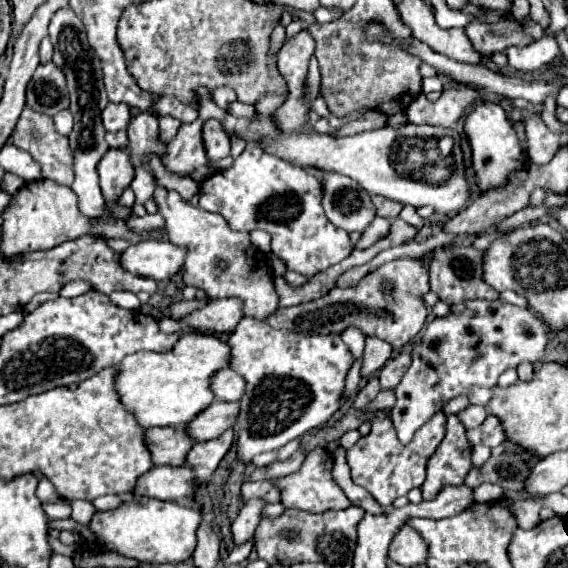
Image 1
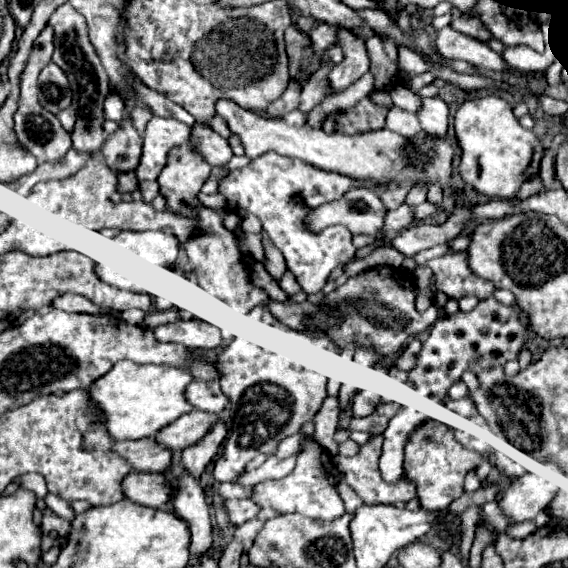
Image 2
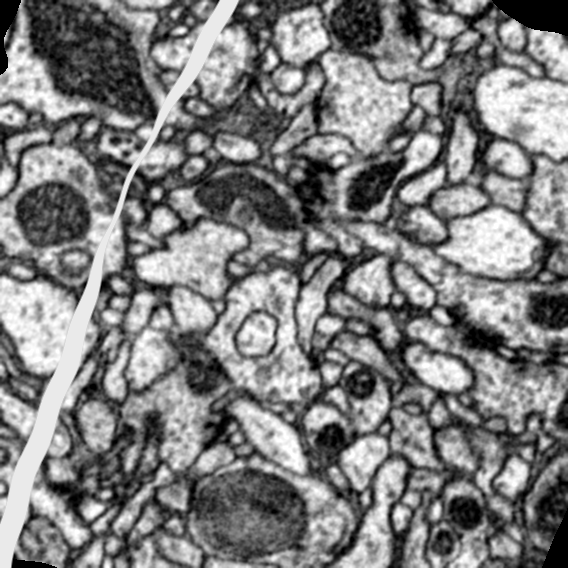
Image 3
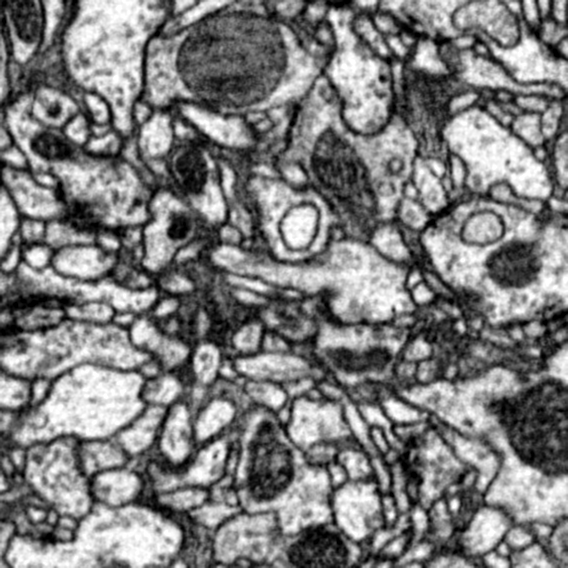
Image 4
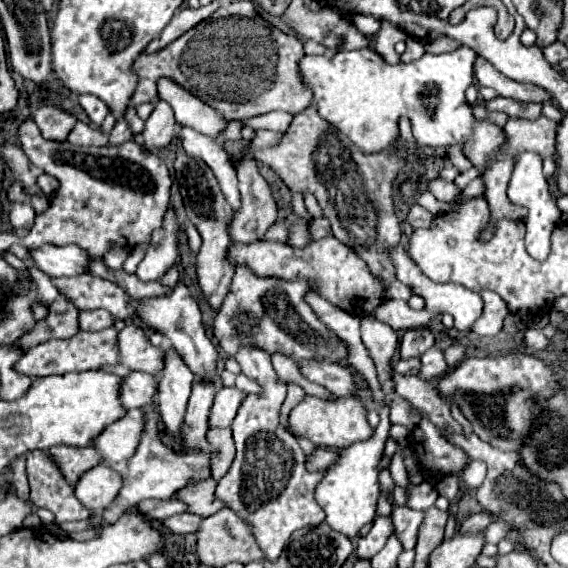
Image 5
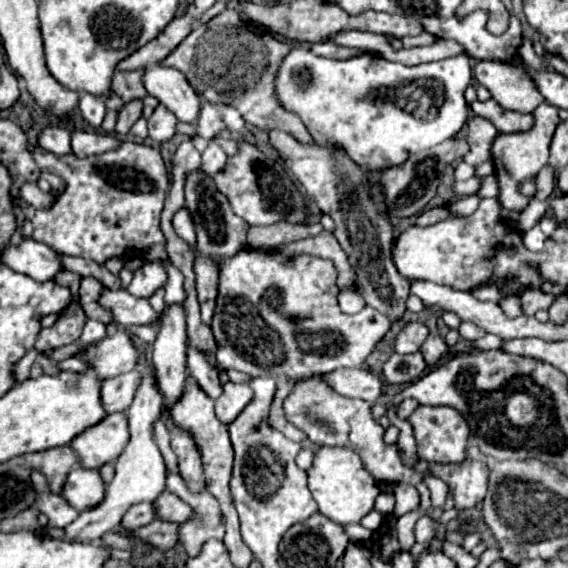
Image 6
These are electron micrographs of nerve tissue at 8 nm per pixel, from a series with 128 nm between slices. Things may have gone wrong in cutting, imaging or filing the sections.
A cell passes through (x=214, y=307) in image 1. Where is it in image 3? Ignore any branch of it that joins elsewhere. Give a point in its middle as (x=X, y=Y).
(x=418, y=293)

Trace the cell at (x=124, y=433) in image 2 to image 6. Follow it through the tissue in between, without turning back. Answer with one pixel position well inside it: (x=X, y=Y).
(x=46, y=413)

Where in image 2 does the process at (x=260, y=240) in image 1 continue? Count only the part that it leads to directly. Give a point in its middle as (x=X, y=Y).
(x=253, y=225)

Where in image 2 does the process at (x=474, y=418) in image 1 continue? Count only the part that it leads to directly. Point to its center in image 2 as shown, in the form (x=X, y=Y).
(x=462, y=409)

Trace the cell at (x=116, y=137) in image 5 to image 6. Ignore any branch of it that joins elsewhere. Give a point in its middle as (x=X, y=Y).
(x=131, y=113)

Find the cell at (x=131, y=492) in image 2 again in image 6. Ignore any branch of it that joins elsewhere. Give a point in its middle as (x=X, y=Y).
(x=85, y=489)

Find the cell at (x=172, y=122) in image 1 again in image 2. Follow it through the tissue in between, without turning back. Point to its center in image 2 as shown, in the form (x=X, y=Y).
(x=163, y=133)

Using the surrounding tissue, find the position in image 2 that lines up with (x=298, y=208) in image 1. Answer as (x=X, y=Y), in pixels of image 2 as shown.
(x=301, y=203)

